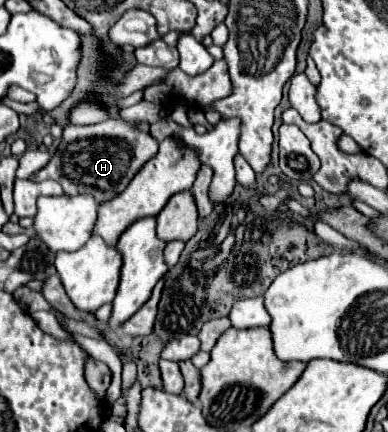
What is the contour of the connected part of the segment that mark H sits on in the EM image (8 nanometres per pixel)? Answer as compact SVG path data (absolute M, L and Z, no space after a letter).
M104 120L90 126L66 126L52 160L30 178L36 182L56 180L66 196L90 194L98 204L102 204L124 192L134 174L152 160L156 152L158 142L150 134L134 130L130 122Z

